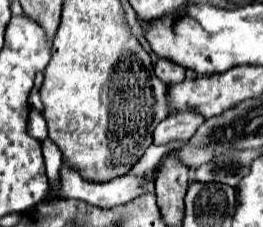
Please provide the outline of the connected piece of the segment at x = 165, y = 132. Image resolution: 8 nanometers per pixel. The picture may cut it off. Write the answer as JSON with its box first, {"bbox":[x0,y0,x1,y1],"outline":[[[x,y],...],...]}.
{"bbox":[154,111,206,145],"outline":[[[172,111],[168,119],[164,119],[156,129],[154,129],[154,143],[164,145],[174,139],[190,139],[200,123],[204,123],[206,117],[196,115],[196,111]]]}

